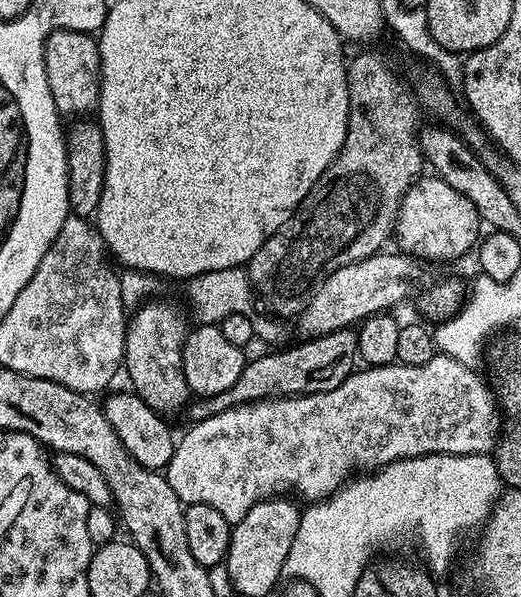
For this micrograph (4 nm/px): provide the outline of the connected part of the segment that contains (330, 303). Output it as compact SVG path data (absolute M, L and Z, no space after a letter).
M381 252L331 272L319 284L308 306L299 313L296 323L301 335L313 338L338 332L342 328L361 323L369 316L389 311L393 309L390 307L400 303L419 284L425 267L409 253L388 253Z

